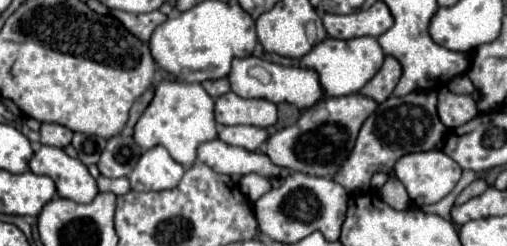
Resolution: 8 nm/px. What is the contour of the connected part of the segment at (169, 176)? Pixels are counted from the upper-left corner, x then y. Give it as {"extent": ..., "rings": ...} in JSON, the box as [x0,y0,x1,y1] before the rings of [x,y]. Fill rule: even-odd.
{"extent":[129,146,185,192],"rings":[[[155,146],[147,150],[135,170],[129,174],[131,190],[149,192],[149,190],[171,190],[179,184],[185,168],[177,164],[163,146]]]}

